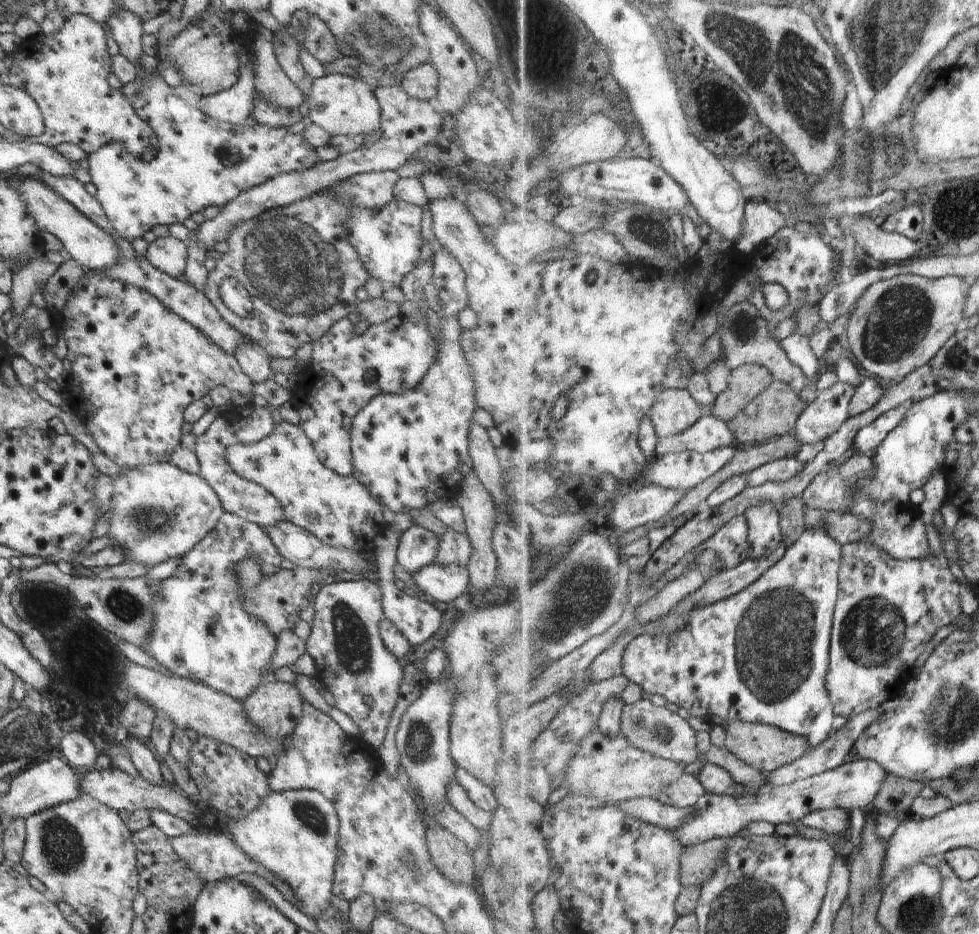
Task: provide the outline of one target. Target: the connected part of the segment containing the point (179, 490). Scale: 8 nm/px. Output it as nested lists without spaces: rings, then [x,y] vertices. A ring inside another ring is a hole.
[[[171,462],[124,470],[125,474],[113,477],[113,494],[110,498],[110,512],[113,516],[107,535],[114,538],[114,545],[125,548],[125,562],[140,561],[152,568],[160,562],[186,554],[216,526],[225,511],[218,495],[200,475],[185,473]]]

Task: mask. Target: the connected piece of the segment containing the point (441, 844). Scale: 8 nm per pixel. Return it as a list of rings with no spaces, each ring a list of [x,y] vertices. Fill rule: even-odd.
[[[438,824],[426,830],[427,849],[436,870],[455,885],[471,885],[475,877],[473,852]]]

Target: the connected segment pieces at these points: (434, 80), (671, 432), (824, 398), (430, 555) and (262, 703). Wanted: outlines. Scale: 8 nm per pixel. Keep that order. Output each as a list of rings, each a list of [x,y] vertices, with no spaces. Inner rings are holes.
[[[422,63],[404,73],[401,87],[412,98],[434,102],[439,91],[439,74],[432,63]]]
[[[666,389],[659,394],[657,401],[651,408],[650,415],[653,418],[659,437],[676,436],[685,430],[692,428],[701,418],[713,414],[713,406],[701,405],[688,389]]]
[[[843,380],[820,391],[817,399],[801,415],[792,434],[805,445],[825,442],[852,418],[851,402],[856,391],[853,384]]]
[[[413,525],[400,535],[397,564],[408,574],[422,570],[437,559],[439,540],[435,533],[420,525]]]
[[[274,680],[255,688],[253,694],[242,702],[249,719],[260,727],[265,735],[279,739],[287,738],[294,732],[302,716],[304,703],[297,685]]]

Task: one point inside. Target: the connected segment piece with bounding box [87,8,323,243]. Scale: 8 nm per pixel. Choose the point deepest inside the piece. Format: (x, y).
(200, 162)

